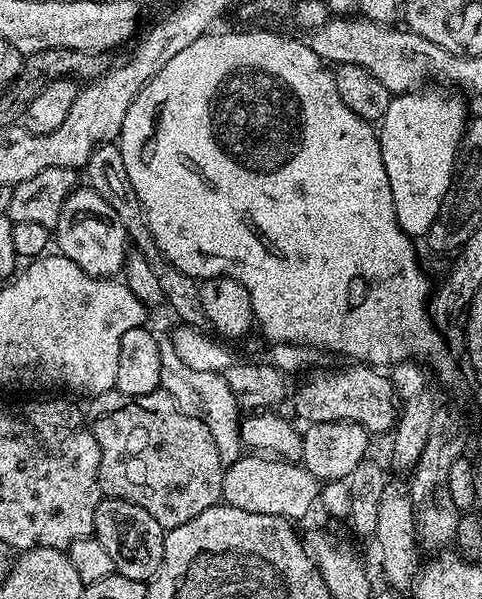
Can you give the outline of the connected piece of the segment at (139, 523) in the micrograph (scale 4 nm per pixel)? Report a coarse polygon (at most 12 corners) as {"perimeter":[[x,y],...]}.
{"perimeter":[[102,497],[93,534],[117,573],[148,583],[165,529],[139,504]]}

